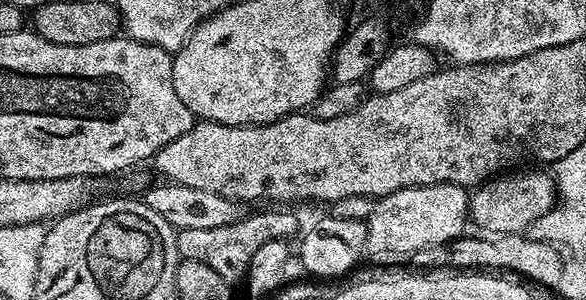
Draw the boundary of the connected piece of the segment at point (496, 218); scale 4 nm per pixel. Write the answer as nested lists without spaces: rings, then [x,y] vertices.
[[[532,167],[529,173],[508,171],[475,186],[468,199],[468,216],[477,230],[488,235],[523,234],[542,215],[546,215],[558,200],[556,178],[551,172],[539,173],[539,168]]]

